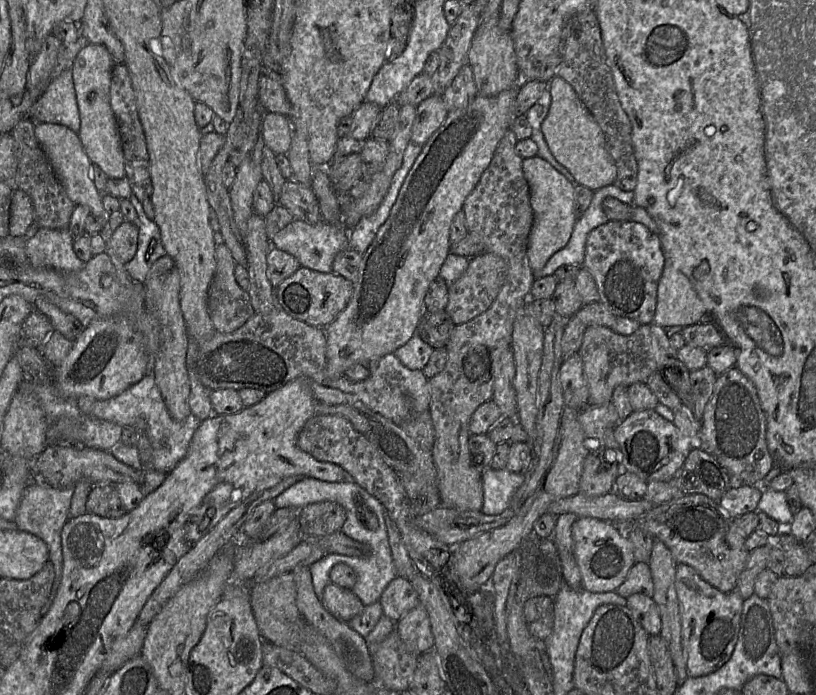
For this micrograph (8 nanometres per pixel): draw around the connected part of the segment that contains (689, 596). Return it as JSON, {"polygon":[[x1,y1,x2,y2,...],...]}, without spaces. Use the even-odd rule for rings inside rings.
{"polygon":[[677,563,675,578,682,639,690,677,710,674,731,657,738,640,744,599,738,591,722,592,706,582,691,566]]}

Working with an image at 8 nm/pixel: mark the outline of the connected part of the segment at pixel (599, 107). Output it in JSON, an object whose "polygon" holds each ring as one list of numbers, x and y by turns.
{"polygon":[[594,9,577,12,566,20,561,43,562,62,557,68,556,76,563,78,573,87,602,130,607,150,617,167,614,184,622,191,634,191,637,185,638,166,631,140,631,123,615,89]]}

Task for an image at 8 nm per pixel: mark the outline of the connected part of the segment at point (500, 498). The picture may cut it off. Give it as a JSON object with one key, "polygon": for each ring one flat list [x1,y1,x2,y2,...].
{"polygon":[[491,466,482,473,483,504,481,511,486,515,499,515,510,507,514,495,523,485,524,474,514,473,506,468,493,469]]}

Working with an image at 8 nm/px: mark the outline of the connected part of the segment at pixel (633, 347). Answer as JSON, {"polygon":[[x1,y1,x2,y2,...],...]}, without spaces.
{"polygon":[[641,325,636,332,626,336,607,326,586,327,579,354,589,387,589,405,611,402,616,387,647,383,649,376,658,370,650,329,650,325]]}

